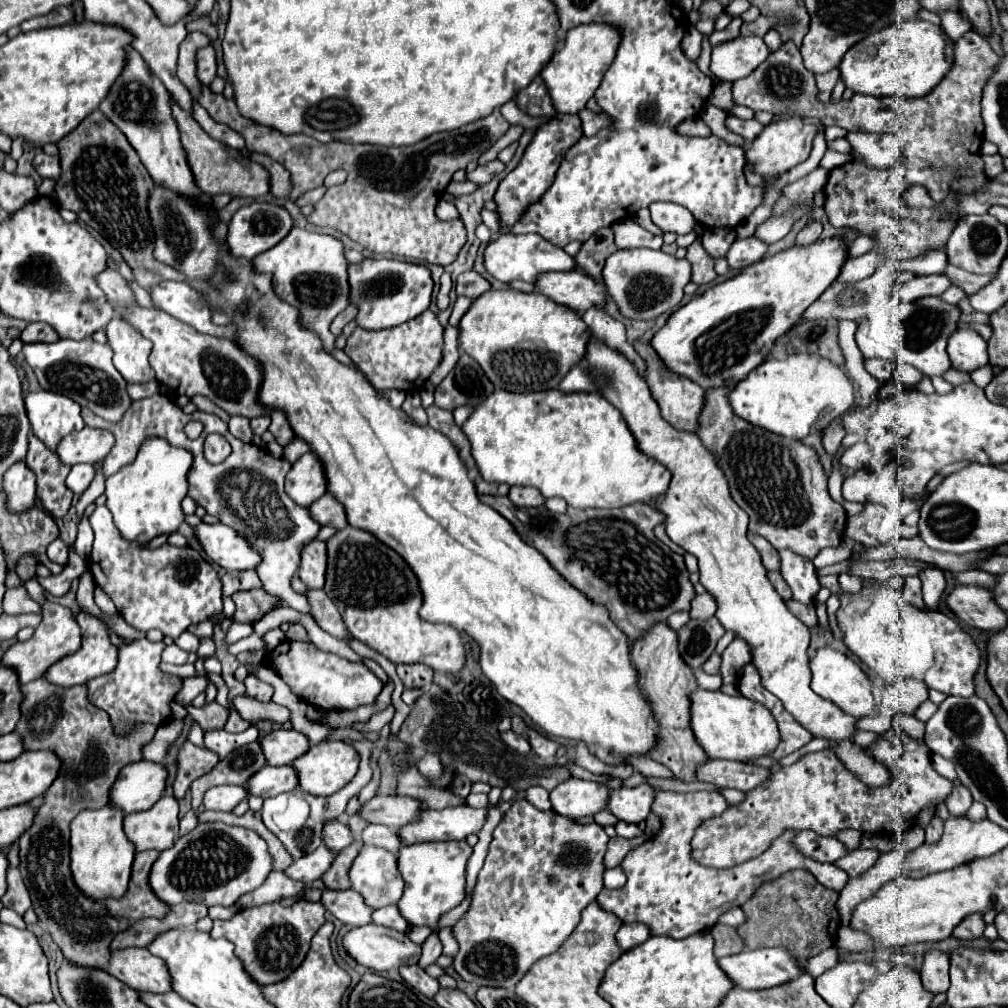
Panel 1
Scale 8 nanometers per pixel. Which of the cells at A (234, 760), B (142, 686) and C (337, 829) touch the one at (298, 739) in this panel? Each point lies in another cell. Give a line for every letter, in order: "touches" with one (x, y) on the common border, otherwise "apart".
A: touches (262, 751)
B: apart
C: apart

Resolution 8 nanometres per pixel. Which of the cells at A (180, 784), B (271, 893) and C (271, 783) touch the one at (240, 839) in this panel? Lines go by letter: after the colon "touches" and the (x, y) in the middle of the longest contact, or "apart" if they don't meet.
A: apart
B: touches (256, 888)
C: apart

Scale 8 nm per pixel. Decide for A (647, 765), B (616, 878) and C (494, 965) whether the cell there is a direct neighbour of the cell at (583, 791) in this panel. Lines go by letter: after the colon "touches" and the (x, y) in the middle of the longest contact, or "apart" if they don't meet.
A: apart
B: apart
C: touches (559, 814)

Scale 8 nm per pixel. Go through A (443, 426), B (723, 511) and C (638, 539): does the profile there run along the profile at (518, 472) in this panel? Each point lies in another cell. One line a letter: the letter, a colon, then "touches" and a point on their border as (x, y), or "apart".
A: touches (469, 446)
B: touches (638, 445)
C: touches (611, 507)

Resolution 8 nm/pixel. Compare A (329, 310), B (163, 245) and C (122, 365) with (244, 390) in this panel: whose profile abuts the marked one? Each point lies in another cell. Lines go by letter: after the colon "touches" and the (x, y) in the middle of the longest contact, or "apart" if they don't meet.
A: apart
B: touches (262, 370)
C: touches (148, 339)

